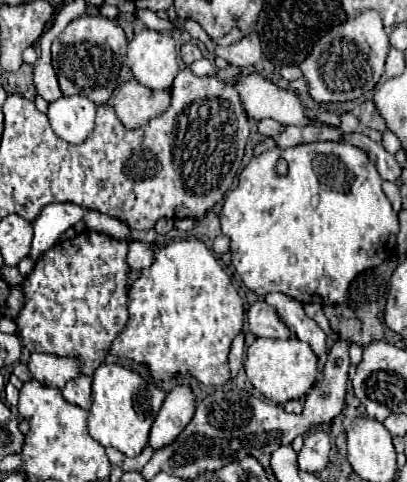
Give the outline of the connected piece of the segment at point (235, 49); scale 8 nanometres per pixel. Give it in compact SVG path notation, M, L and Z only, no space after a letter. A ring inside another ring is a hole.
M205 33L201 35L201 41L205 41L209 53L217 55L217 57L223 57L225 61L229 61L231 65L237 65L241 69L245 67L255 67L259 61L261 61L261 41L257 37L257 33L249 33L247 37L243 37L239 43L235 45L229 45L229 47L221 47L221 45L215 45Z

